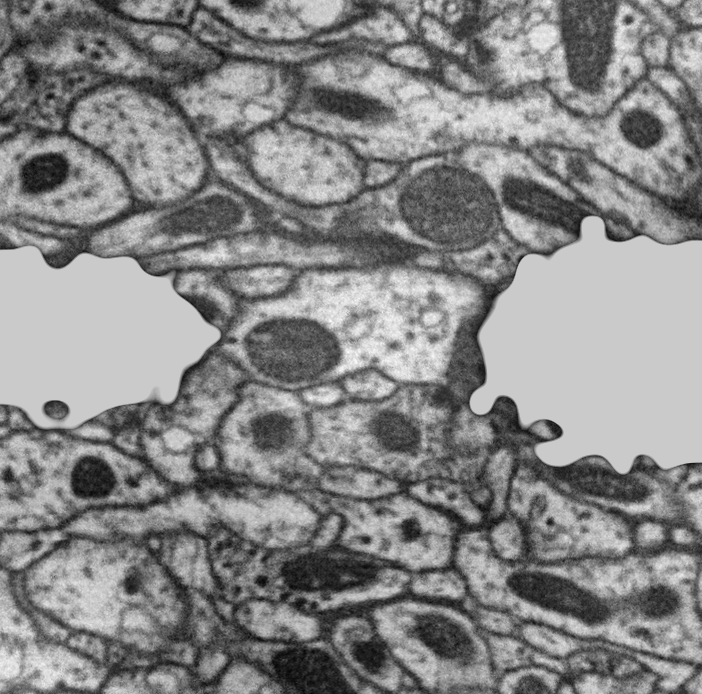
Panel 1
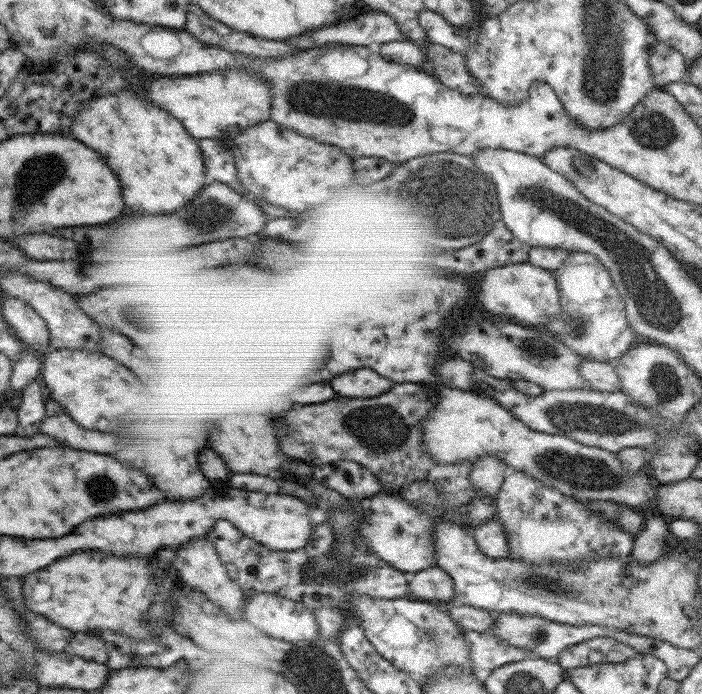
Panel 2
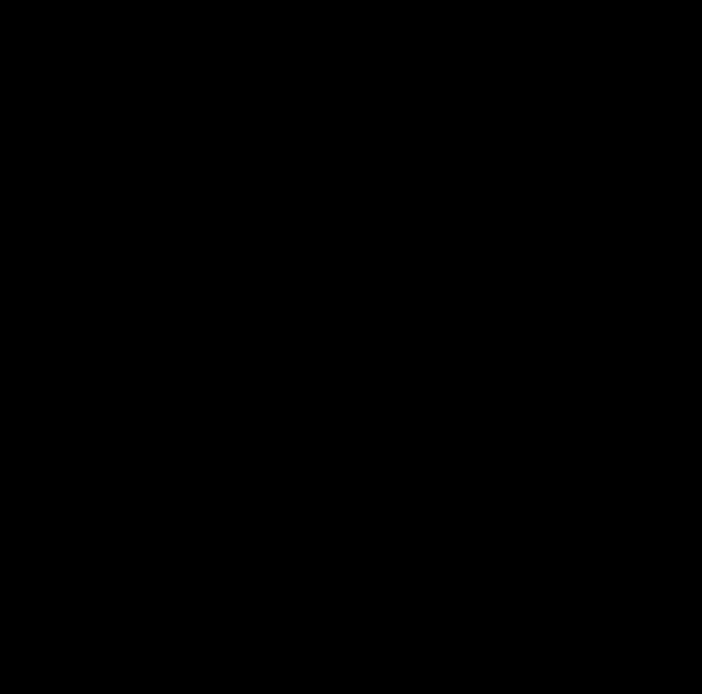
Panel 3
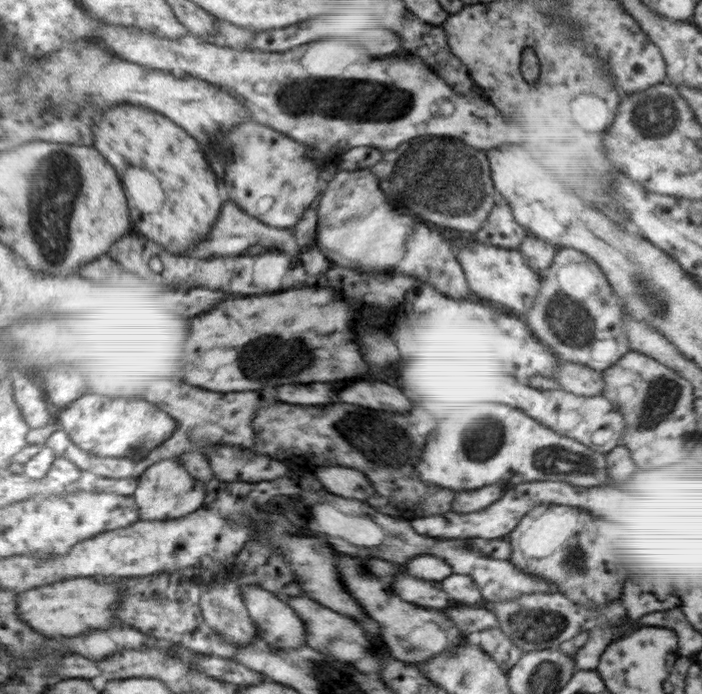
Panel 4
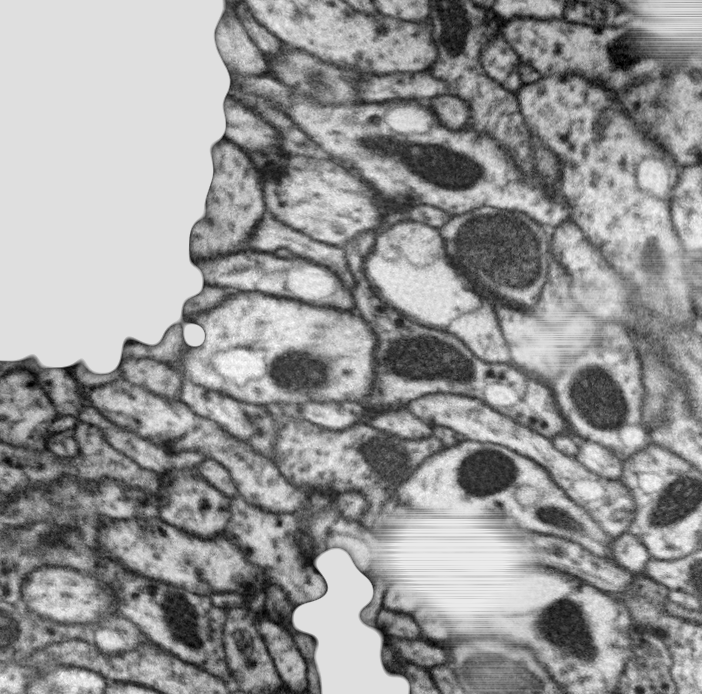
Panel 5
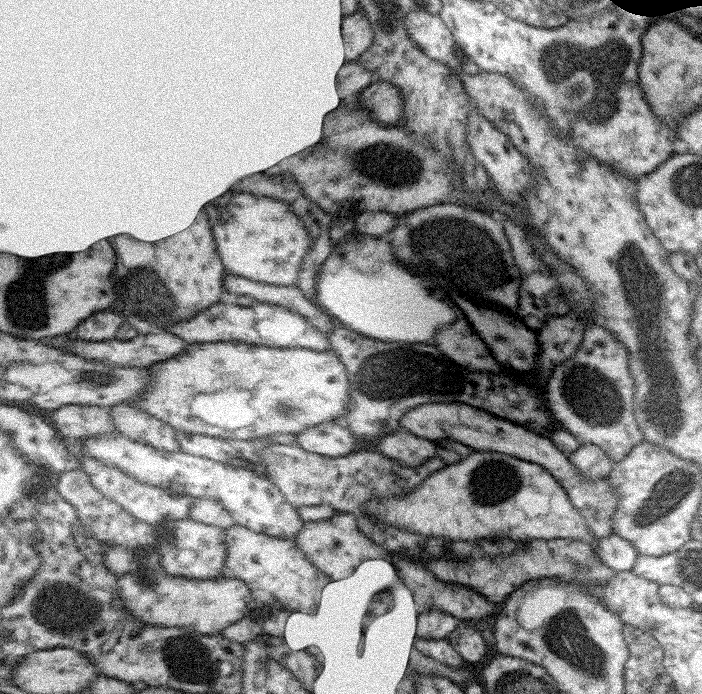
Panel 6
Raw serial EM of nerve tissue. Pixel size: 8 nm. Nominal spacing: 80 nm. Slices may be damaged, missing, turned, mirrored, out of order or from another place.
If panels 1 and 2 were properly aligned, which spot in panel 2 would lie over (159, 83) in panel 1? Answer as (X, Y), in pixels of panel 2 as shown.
(156, 83)

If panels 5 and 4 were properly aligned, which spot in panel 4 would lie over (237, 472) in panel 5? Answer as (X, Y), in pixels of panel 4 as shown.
(205, 456)

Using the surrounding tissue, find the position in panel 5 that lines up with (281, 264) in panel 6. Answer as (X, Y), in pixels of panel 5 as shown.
(330, 227)

